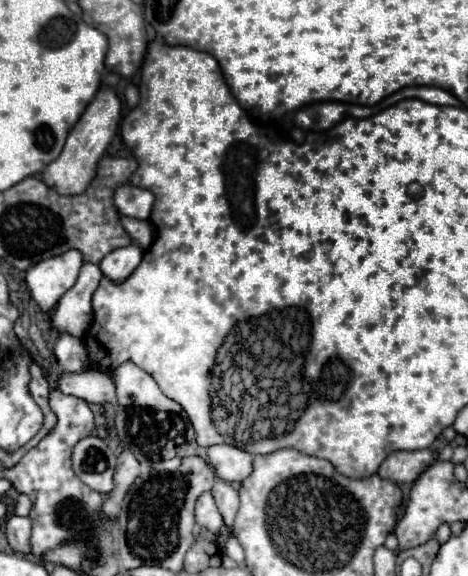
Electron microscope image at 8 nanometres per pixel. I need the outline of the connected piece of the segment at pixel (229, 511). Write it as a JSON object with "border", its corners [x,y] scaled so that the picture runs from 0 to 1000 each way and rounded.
{"border":[[[464,833],[455,851],[451,851],[455,865],[459,865],[459,875],[481,903],[481,913],[489,917],[489,924],[472,924],[476,938],[485,938],[498,924],[498,903],[502,903],[502,892],[506,892],[506,882],[511,882],[511,861],[506,861],[506,851],[489,840],[489,837],[476,837],[476,833]]]}

